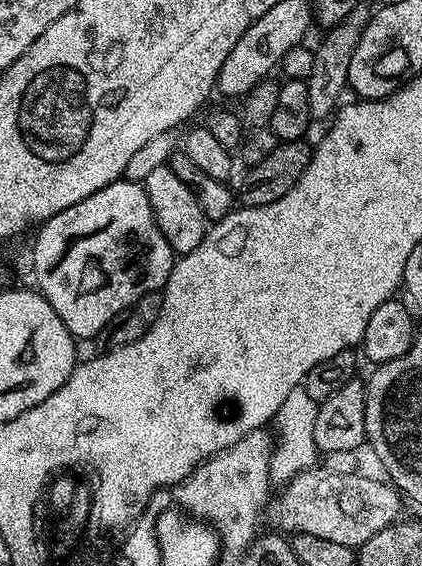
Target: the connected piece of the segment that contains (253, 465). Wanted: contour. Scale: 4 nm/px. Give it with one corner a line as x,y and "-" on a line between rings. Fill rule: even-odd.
250,432
241,442
204,460
180,484
174,485
175,504
194,519
210,525
218,533
223,548
228,544
231,548
248,548
260,531
261,509
273,492
270,478
273,436
268,432

